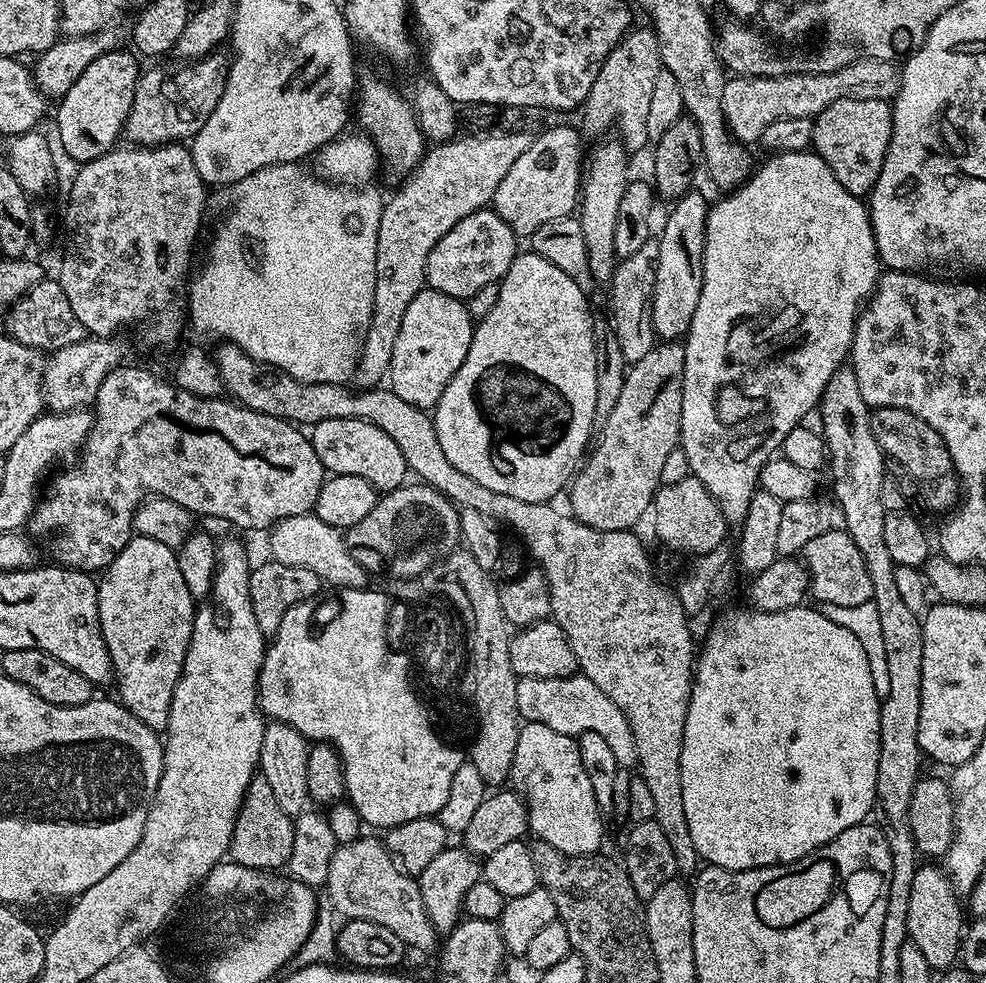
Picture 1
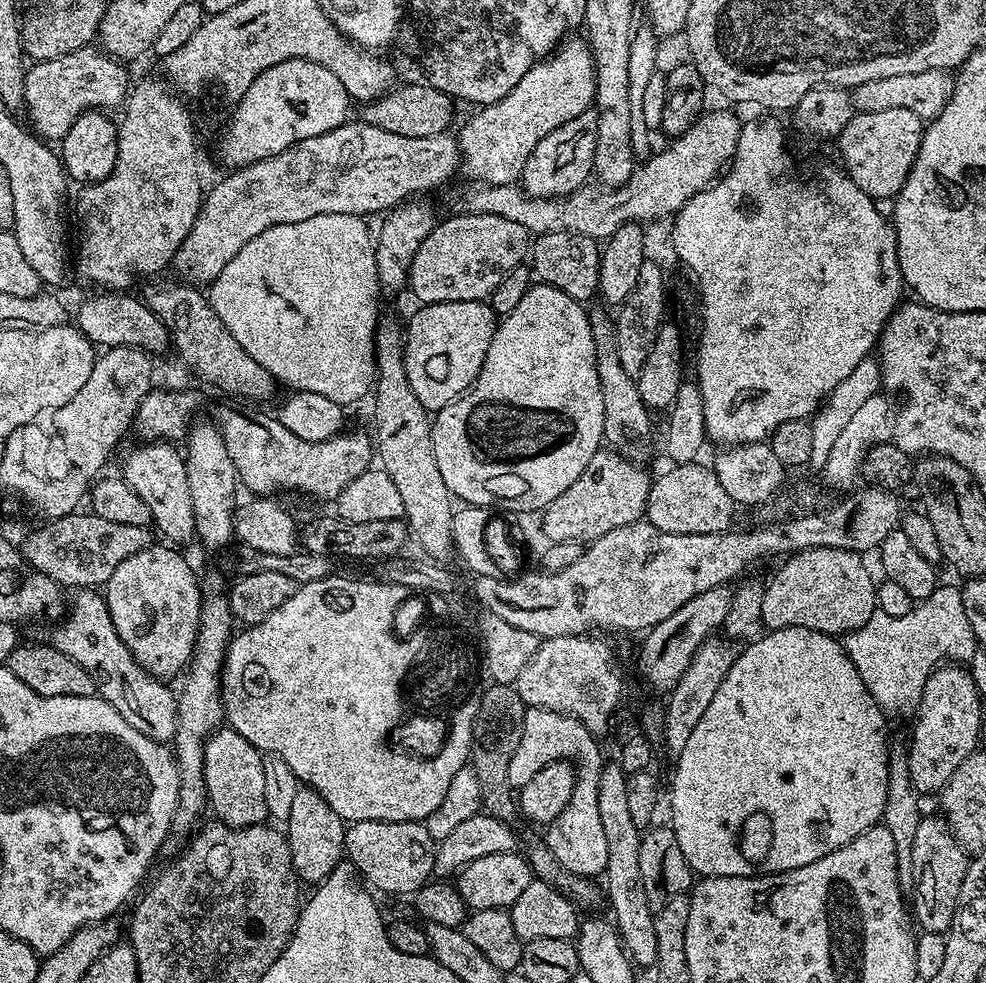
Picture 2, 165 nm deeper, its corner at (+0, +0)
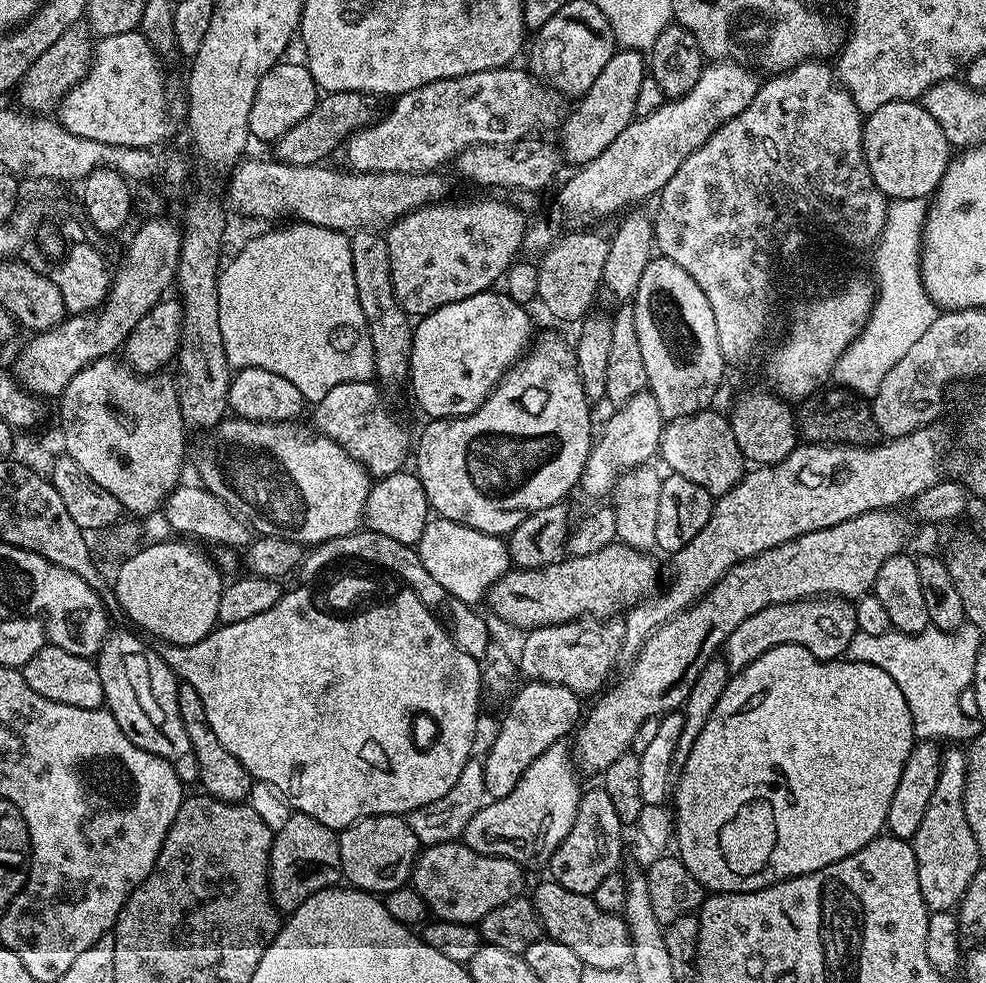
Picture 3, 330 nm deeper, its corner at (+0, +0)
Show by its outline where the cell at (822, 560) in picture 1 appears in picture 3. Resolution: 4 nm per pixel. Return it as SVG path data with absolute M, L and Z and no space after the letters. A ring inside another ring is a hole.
M813 598L778 606L766 606L758 614L750 614L724 643L722 659L733 673L741 672L750 662L762 658L774 646L797 644L819 660L838 660L847 653L850 638L856 633L856 610L843 598Z

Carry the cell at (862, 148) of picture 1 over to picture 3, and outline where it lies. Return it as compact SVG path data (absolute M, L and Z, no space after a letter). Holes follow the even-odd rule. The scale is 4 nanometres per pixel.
M895 100L886 102L886 106L878 106L878 110L867 113L864 122L864 157L870 166L870 174L878 186L878 190L888 200L905 200L914 198L924 200L935 193L948 169L949 160L954 152L950 147L946 134L942 134L942 126L930 118L923 103L911 100Z

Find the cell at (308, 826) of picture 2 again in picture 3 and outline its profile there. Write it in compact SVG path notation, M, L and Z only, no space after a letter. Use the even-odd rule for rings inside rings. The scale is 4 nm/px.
M293 812L292 816L272 837L272 849L268 859L268 890L272 894L272 903L276 905L281 913L290 914L306 898L318 894L327 888L335 888L341 883L342 873L340 871L340 837L337 829L322 826L314 818L310 818L301 812Z

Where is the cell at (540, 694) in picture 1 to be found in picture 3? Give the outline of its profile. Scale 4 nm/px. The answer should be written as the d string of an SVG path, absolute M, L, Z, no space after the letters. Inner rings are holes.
M581 618L569 624L534 628L525 636L528 637L520 648L520 656L518 654L519 671L528 680L566 686L566 690L574 690L576 696L587 698L592 695L595 697L609 683L608 675L616 660L621 659L624 626L616 618Z

